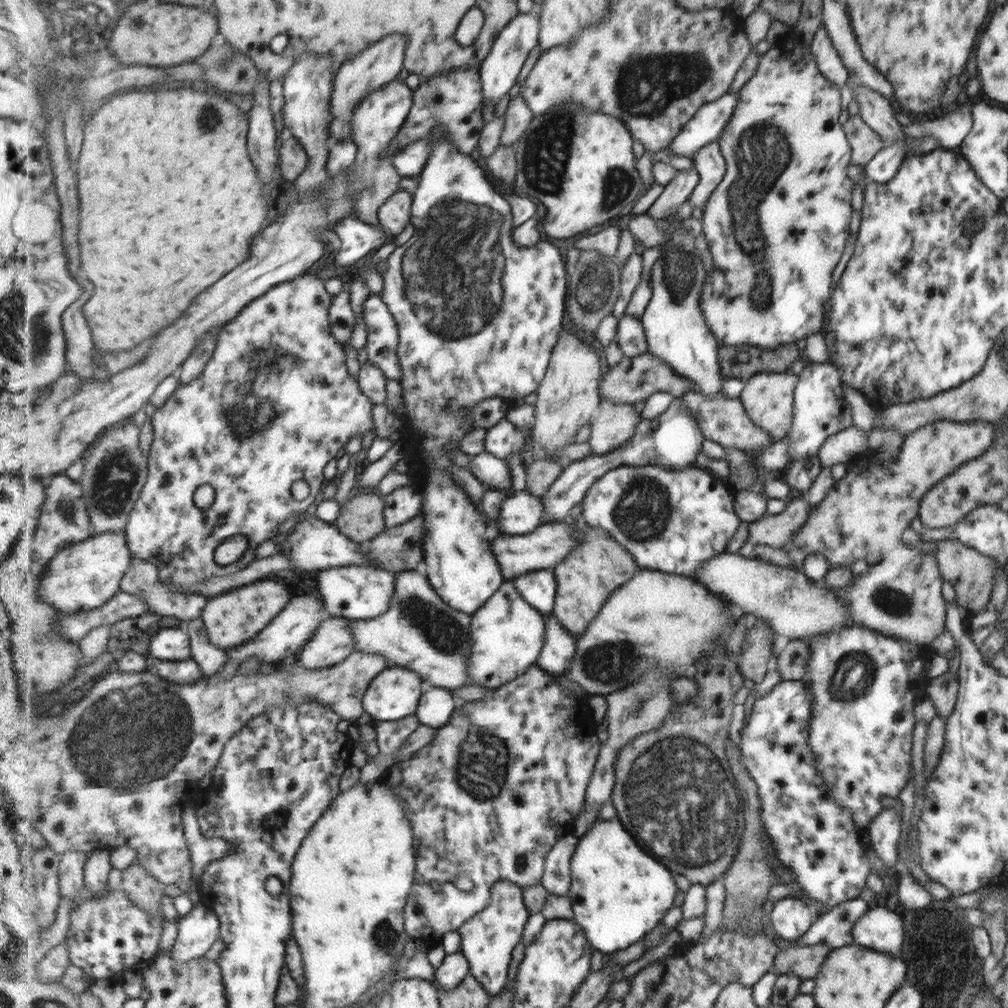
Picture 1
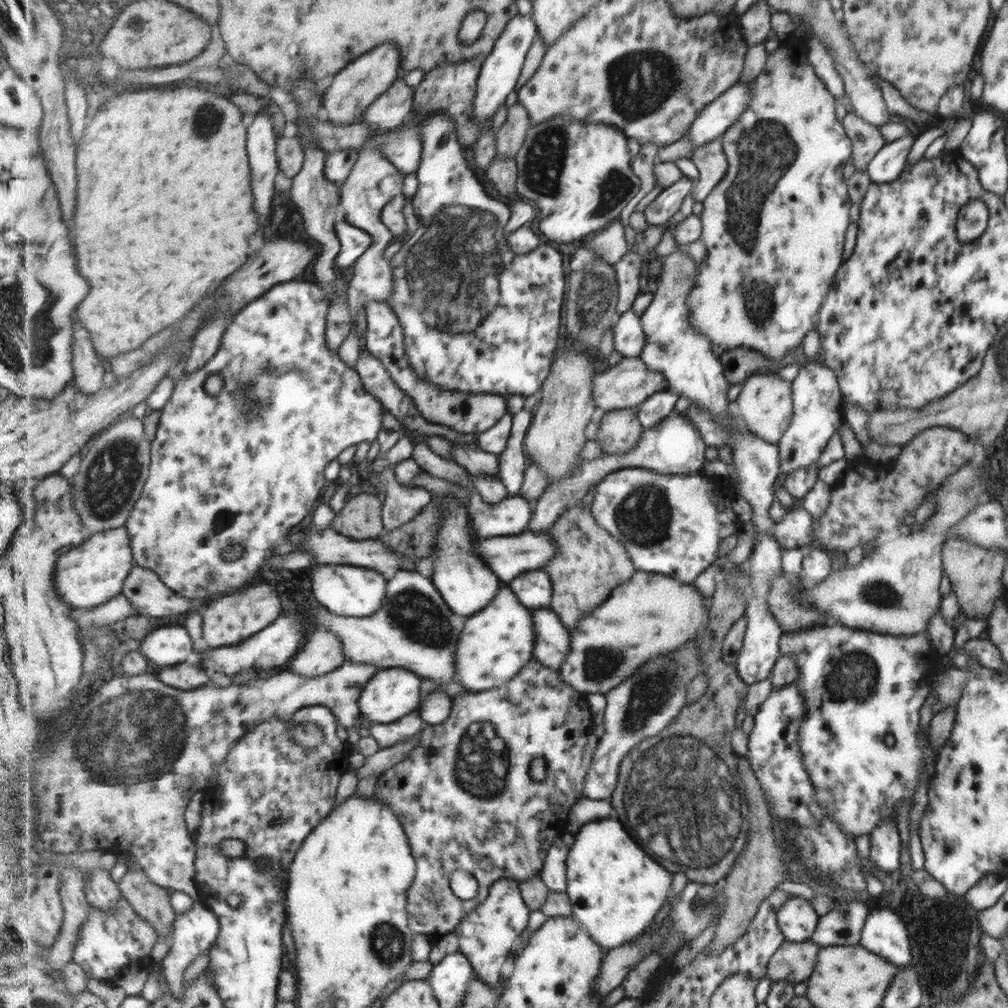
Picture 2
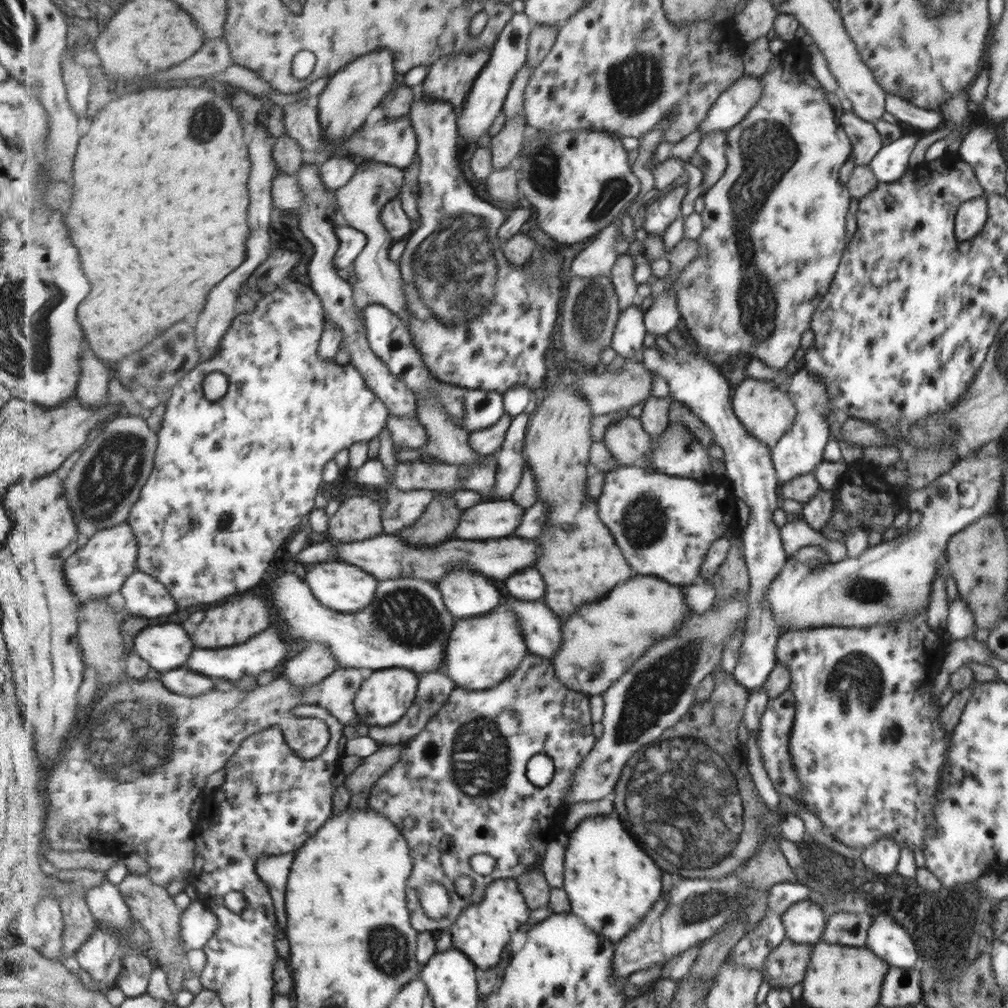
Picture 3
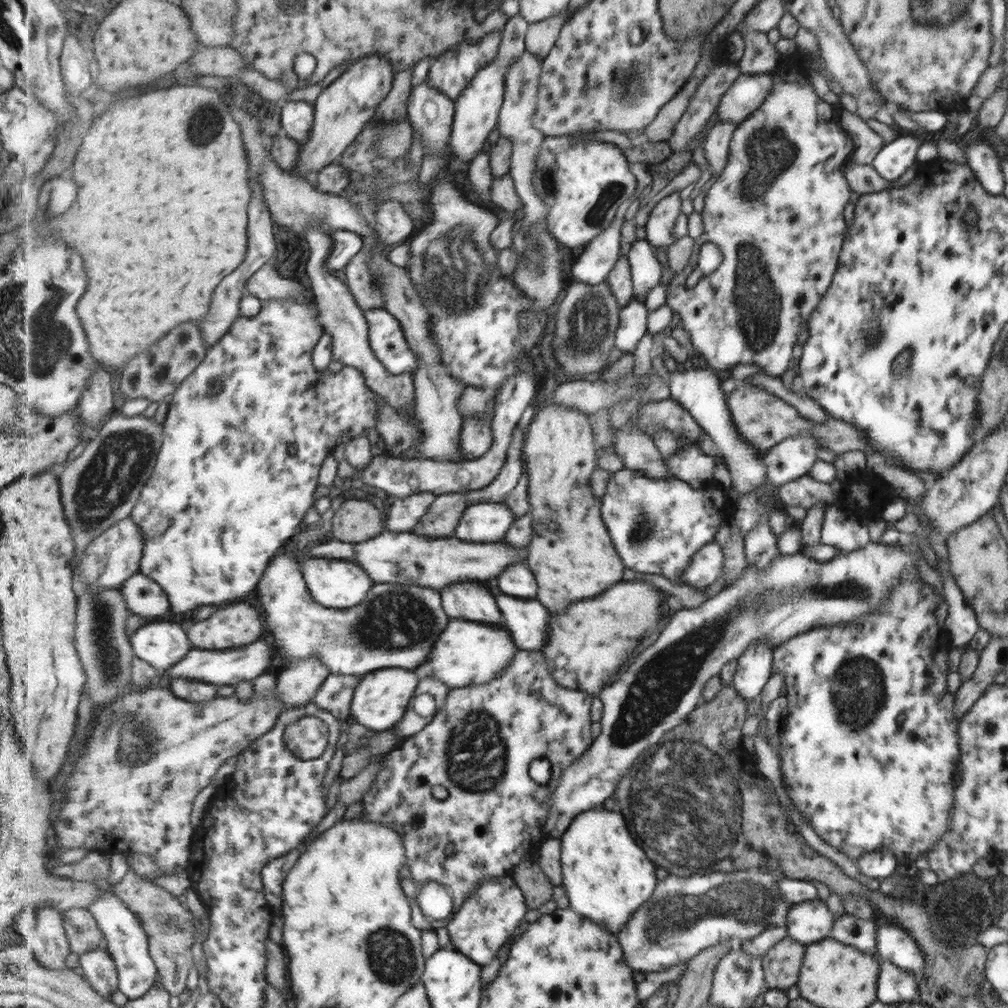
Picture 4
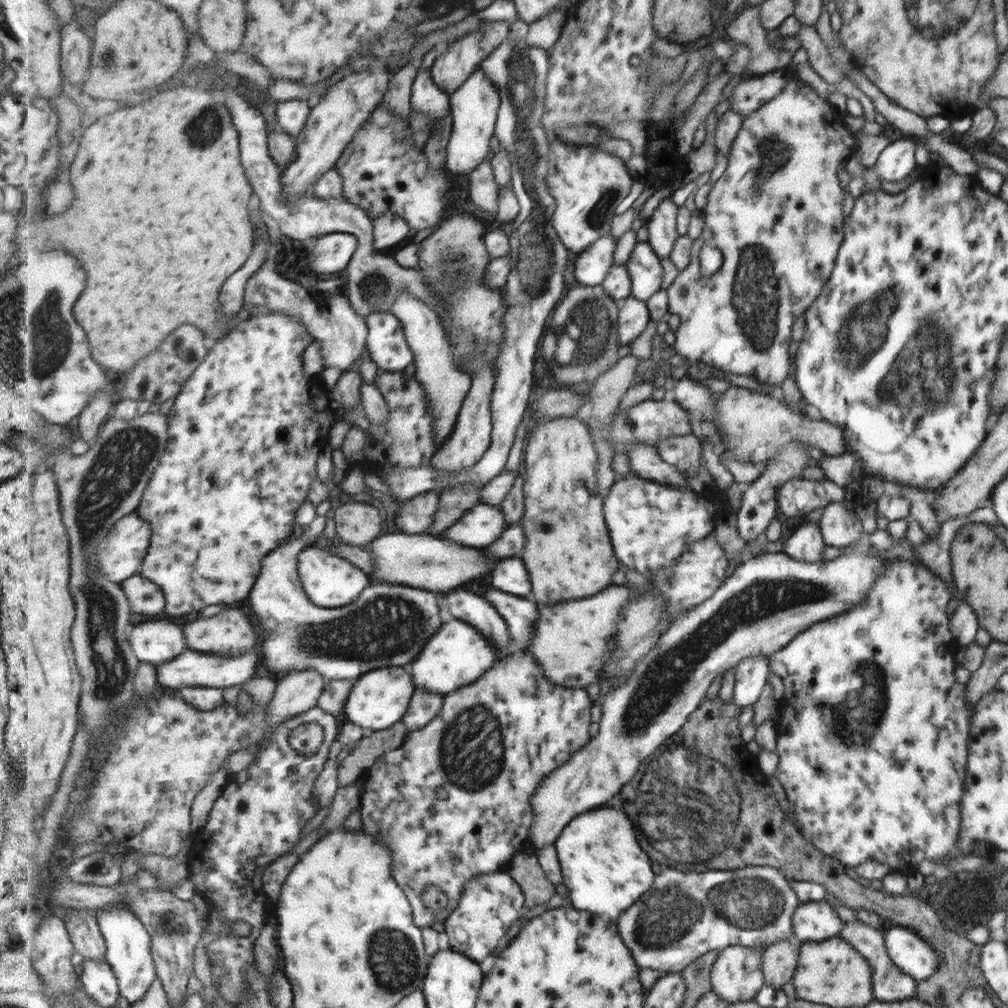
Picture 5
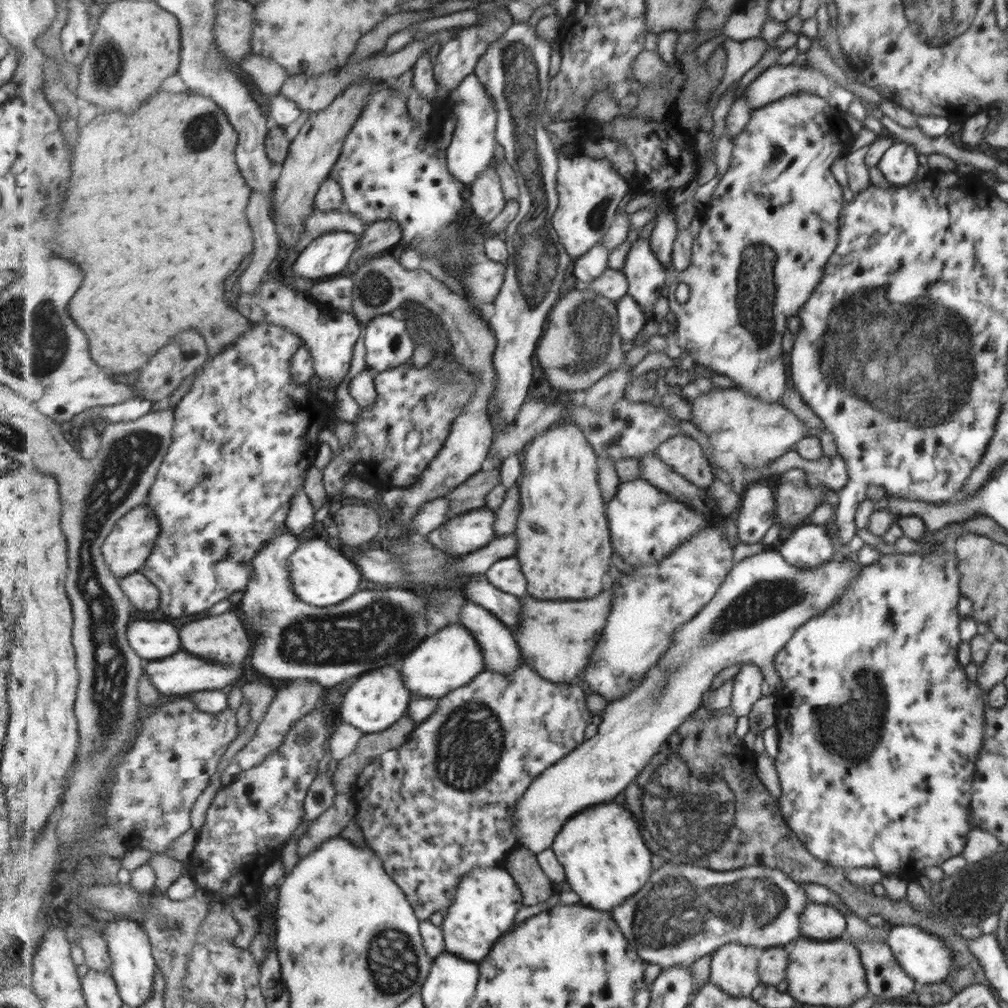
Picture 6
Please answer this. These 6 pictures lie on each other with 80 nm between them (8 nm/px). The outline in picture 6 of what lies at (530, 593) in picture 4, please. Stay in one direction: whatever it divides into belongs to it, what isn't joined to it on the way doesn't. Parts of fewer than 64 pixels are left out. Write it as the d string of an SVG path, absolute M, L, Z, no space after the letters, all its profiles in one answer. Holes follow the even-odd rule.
M503 558L489 569L486 576L499 590L518 597L527 594L527 578L517 558Z

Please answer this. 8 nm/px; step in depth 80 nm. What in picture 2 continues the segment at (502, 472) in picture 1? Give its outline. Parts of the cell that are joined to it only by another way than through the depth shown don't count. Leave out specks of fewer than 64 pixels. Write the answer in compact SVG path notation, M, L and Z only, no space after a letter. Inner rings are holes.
M451 442L453 448L453 462L457 462L471 474L483 477L499 478L501 466L499 455L485 452L476 448L469 448L464 444Z

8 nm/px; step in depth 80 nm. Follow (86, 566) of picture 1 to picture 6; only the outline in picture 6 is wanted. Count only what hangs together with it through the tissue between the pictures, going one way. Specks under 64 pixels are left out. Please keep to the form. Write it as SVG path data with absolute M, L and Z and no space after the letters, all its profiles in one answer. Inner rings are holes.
M143 504L127 513L109 533L105 544L102 546L102 551L110 565L111 573L121 580L141 572L146 567L147 559L154 552L155 542L157 542L161 532L162 525L158 516L155 515L155 508Z

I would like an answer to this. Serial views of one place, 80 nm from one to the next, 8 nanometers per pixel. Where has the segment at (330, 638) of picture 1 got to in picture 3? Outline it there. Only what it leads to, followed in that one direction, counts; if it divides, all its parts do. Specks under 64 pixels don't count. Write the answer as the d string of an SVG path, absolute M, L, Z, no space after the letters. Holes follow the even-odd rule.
M316 642L286 662L283 676L289 677L294 685L306 689L325 680L338 668L338 658L329 643Z

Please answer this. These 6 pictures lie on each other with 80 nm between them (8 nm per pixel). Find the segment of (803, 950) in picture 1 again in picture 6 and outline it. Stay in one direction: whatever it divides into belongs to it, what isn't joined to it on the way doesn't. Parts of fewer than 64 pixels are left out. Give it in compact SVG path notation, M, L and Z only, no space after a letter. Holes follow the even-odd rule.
M775 946L760 951L757 972L762 984L776 986L785 979L787 950L788 946Z

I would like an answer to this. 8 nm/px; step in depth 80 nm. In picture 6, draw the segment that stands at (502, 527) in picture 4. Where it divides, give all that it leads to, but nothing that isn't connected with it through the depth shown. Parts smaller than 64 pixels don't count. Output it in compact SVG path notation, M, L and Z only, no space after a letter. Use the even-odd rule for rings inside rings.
M473 509L449 518L426 538L447 554L461 557L487 546L496 537L496 522L493 509Z

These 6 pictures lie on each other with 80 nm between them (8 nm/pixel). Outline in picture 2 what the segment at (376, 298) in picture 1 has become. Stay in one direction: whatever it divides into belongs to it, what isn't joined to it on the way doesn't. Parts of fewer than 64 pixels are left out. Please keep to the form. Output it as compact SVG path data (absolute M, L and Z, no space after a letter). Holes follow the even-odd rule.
M369 301L365 308L368 318L366 349L378 358L389 371L391 378L414 398L420 413L432 423L443 424L462 433L485 432L493 428L508 412L508 398L500 394L463 394L441 390L419 376L406 355L406 333L393 307L385 301Z

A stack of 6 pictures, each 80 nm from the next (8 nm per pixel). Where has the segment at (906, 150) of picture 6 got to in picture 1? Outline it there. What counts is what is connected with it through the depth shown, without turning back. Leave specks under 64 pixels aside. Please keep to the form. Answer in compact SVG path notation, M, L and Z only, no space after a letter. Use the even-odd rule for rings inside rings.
M907 141L895 142L889 146L883 146L875 156L866 162L862 170L865 173L866 181L883 184L890 181L898 172L899 162L903 162Z

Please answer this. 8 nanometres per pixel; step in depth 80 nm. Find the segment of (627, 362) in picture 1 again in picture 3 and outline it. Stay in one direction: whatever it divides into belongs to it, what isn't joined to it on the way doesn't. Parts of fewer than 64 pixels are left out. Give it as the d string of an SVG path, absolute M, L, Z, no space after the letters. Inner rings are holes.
M637 358L637 361L629 361L616 371L607 370L605 373L586 373L578 384L578 391L586 396L595 415L617 412L621 408L630 409L636 404L643 404L651 397L653 390L653 372Z

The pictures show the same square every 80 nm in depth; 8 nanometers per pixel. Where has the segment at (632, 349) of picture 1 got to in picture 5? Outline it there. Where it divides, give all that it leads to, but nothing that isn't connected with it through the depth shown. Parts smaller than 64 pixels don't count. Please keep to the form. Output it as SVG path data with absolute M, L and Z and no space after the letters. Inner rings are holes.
M631 295L620 303L619 344L630 346L647 330L651 316L645 301Z

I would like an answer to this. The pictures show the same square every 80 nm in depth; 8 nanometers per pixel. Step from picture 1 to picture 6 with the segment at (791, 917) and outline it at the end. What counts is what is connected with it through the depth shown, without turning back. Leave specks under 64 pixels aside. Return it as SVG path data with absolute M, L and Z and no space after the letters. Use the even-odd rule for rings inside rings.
M810 902L802 914L801 937L817 941L831 941L845 930L843 916L831 905Z

